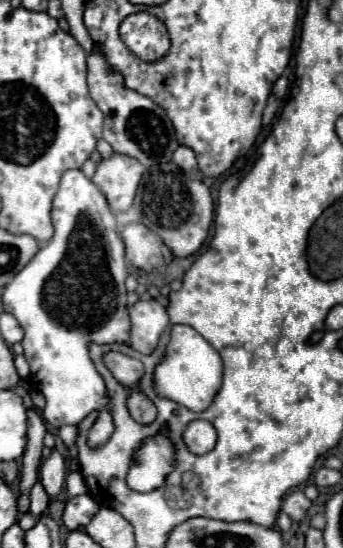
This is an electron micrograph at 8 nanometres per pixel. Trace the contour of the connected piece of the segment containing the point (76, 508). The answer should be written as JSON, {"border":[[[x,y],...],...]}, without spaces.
{"border":[[[89,494],[69,498],[65,506],[63,522],[69,530],[77,530],[79,526],[87,526],[91,518],[97,514],[97,510],[99,510],[99,504]]]}

